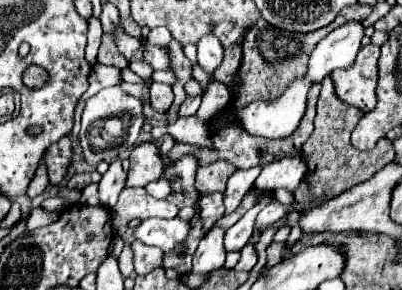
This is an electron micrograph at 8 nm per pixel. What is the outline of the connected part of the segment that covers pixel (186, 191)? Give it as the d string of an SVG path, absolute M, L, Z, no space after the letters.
M185 155L173 163L173 167L165 169L163 177L179 177L181 179L181 191L185 197L191 201L199 199L199 193L195 189L195 171L197 171L197 157L195 155Z

